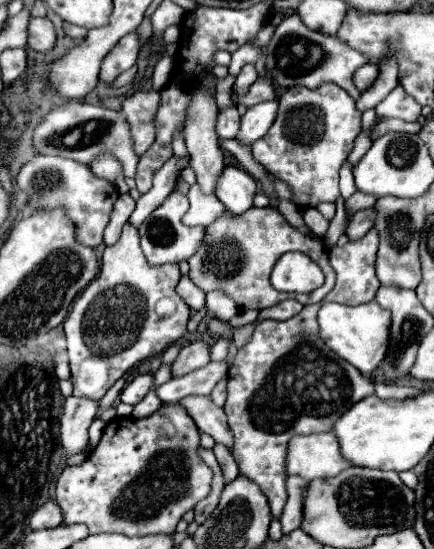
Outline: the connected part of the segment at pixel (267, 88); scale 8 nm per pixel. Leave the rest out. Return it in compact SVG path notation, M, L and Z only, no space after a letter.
M268 74L266 78L258 78L244 96L238 98L236 90L232 90L232 100L234 104L244 104L244 106L254 106L258 102L264 102L264 100L274 100L276 98L276 90L274 90L274 82L272 82L272 76Z

